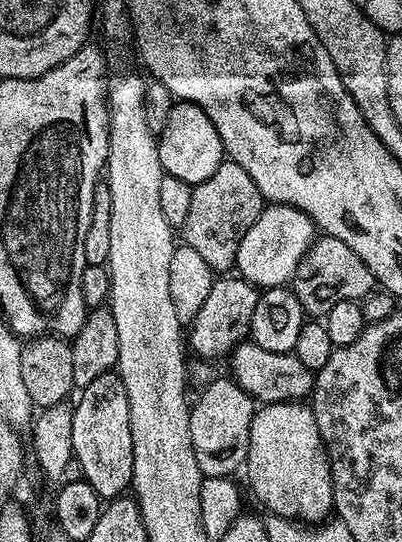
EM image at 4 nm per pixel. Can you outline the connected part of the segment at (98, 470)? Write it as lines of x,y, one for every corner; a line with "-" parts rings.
117,370
100,373
96,381
81,388
78,404
72,410
73,462
78,465
81,478
85,479
103,500
117,499
131,486
132,473
132,425
128,409
128,393

